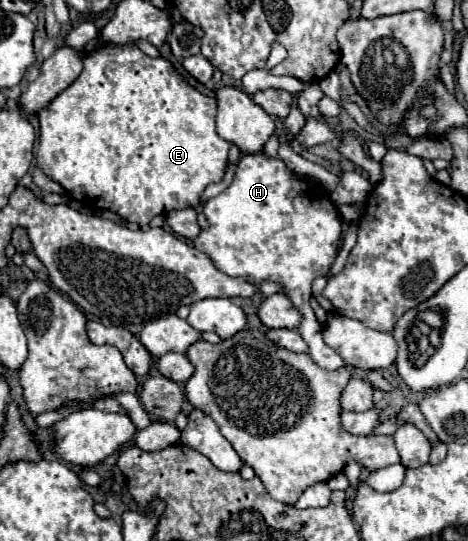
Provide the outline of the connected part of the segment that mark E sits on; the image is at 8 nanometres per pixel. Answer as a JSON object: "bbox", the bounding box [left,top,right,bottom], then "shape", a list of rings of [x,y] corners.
{"bbox":[36,41,230,225],"shape":[[[102,41],[98,45],[98,49],[82,53],[82,63],[84,63],[84,69],[76,77],[76,81],[70,87],[66,87],[46,109],[42,109],[38,113],[38,117],[40,117],[40,139],[38,139],[38,151],[36,151],[36,165],[50,179],[58,181],[66,189],[66,193],[72,199],[80,201],[86,209],[90,209],[90,211],[110,209],[110,211],[118,213],[120,217],[124,217],[128,221],[134,221],[138,225],[148,225],[152,217],[166,215],[168,211],[174,211],[174,209],[196,207],[198,201],[200,201],[202,191],[210,183],[218,183],[224,177],[224,171],[226,171],[226,165],[228,165],[230,143],[220,139],[218,133],[216,133],[216,99],[198,93],[192,85],[188,85],[182,77],[178,77],[178,71],[172,67],[170,61],[166,61],[162,57],[152,59],[132,43],[116,45],[116,43]]]}

